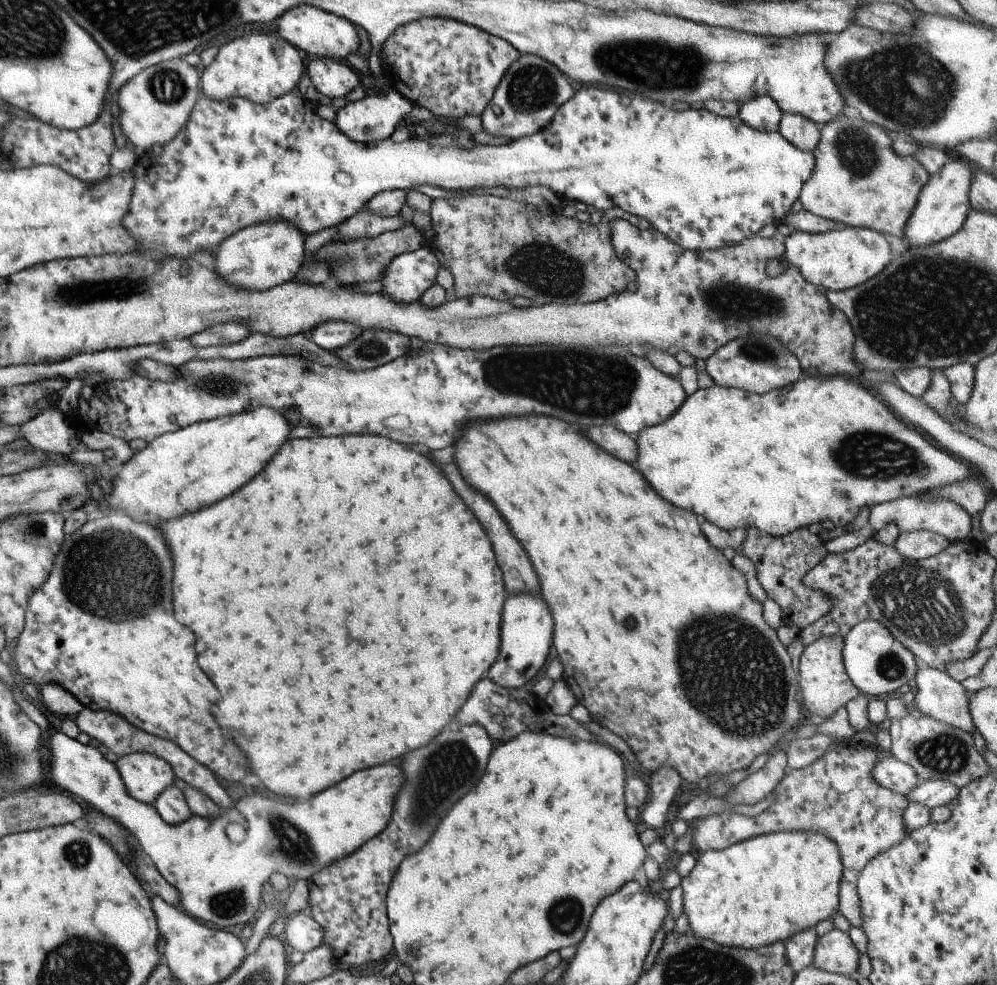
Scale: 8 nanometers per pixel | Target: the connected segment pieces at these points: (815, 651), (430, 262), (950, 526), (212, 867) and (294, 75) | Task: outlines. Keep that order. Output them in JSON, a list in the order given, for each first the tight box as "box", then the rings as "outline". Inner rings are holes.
[{"box":[797,636,861,718],"outline":[[[822,636],[803,647],[797,660],[797,682],[799,702],[811,714],[821,718],[830,717],[838,708],[845,706],[861,692],[848,679],[842,663],[842,638],[840,636]]]},{"box":[379,244,440,304],"outline":[[[427,244],[391,259],[383,269],[379,282],[382,291],[394,303],[409,304],[418,298],[436,280],[440,264]]]},{"box":[867,497,974,541],"outline":[[[903,497],[885,501],[870,508],[867,524],[873,532],[876,533],[889,523],[893,523],[899,532],[910,533],[925,529],[944,536],[948,541],[955,541],[966,540],[971,536],[974,520],[953,501],[943,499],[921,501],[913,497]]]},{"box":[47,730,404,929],"outline":[[[59,730],[59,732],[52,733],[51,737],[47,738],[47,745],[47,747],[51,748],[51,774],[47,777],[47,781],[48,779],[53,780],[57,787],[61,788],[61,790],[65,790],[67,794],[77,796],[77,798],[82,800],[82,802],[89,806],[89,808],[95,809],[96,811],[111,817],[114,821],[117,821],[121,826],[123,826],[123,828],[125,828],[125,830],[133,836],[134,844],[146,856],[149,863],[153,864],[153,866],[157,869],[157,872],[159,872],[159,874],[161,874],[161,876],[165,879],[165,882],[168,882],[177,892],[179,892],[181,909],[193,918],[197,918],[197,920],[215,924],[214,926],[218,926],[219,929],[238,925],[244,926],[252,923],[254,920],[253,914],[255,914],[255,911],[259,908],[259,901],[263,899],[264,896],[264,893],[261,891],[261,886],[263,886],[265,882],[268,882],[269,876],[271,876],[273,872],[283,874],[283,876],[286,876],[290,882],[293,880],[304,880],[308,882],[311,876],[313,876],[316,872],[319,872],[322,868],[333,864],[333,861],[346,857],[353,851],[356,851],[362,844],[371,840],[371,838],[375,835],[378,835],[379,832],[385,828],[387,821],[390,819],[395,793],[404,779],[402,777],[402,772],[399,772],[399,768],[397,768],[397,766],[385,764],[385,766],[375,766],[375,768],[369,768],[369,770],[355,772],[355,774],[347,776],[345,780],[341,780],[339,784],[335,784],[335,786],[331,786],[331,788],[327,788],[327,790],[323,790],[323,792],[319,792],[319,794],[315,794],[313,798],[309,798],[309,800],[305,800],[305,802],[301,802],[301,804],[299,804],[299,802],[285,804],[287,800],[267,798],[267,796],[263,796],[263,794],[255,794],[255,792],[253,792],[253,794],[249,794],[249,796],[239,798],[239,800],[233,802],[233,807],[221,810],[221,812],[217,813],[214,817],[206,819],[205,817],[192,815],[186,821],[170,825],[163,822],[163,819],[159,816],[159,813],[155,810],[153,804],[139,802],[138,800],[132,799],[131,796],[127,794],[123,781],[113,764],[112,757],[108,756],[97,744],[81,744],[76,739],[67,737]],[[227,826],[229,826],[229,828],[241,828],[241,830],[243,830],[243,834],[239,834],[239,838],[229,838],[229,836],[227,836]]]},{"box":[201,33,303,104],"outline":[[[275,33],[249,34],[219,46],[213,61],[201,72],[201,88],[211,100],[222,101],[231,97],[249,99],[257,104],[296,90],[303,76],[303,62],[299,51]]]}]

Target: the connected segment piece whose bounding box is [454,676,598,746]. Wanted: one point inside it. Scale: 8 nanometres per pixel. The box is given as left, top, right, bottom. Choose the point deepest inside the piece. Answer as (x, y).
(503, 713)

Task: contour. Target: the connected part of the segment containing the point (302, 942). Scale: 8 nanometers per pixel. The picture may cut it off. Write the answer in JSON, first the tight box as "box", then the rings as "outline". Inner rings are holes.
{"box":[279,912,322,954],"outline":[[[308,912],[295,913],[286,917],[281,915],[279,924],[285,930],[283,939],[294,950],[305,954],[322,944],[322,928]]]}

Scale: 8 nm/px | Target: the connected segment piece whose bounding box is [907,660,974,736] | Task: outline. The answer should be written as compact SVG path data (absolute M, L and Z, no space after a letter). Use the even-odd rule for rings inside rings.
M919 660L915 662L917 668L912 685L916 688L916 696L907 697L909 708L915 713L930 716L972 736L974 724L968 711L967 691L944 672L929 668Z

